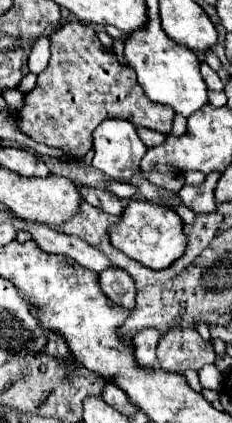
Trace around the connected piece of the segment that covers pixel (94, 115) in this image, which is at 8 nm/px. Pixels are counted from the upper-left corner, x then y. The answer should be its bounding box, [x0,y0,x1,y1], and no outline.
[16,23,174,157]

